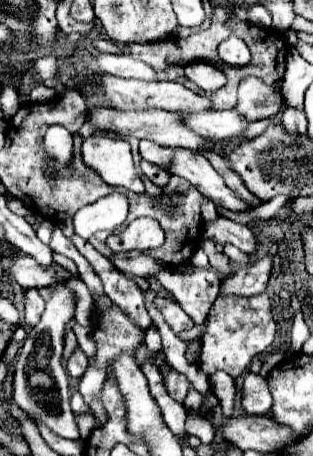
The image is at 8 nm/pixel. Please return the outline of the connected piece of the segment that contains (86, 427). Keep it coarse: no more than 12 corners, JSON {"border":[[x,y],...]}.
{"border":[[76,415],[80,437],[88,439],[96,427],[92,415]]}

